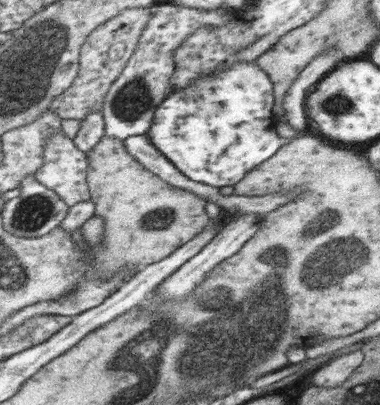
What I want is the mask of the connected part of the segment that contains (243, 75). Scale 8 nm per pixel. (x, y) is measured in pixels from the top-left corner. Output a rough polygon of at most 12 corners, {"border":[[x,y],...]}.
{"border":[[235,61],[175,89],[147,137],[231,191],[281,147],[273,83]]}

